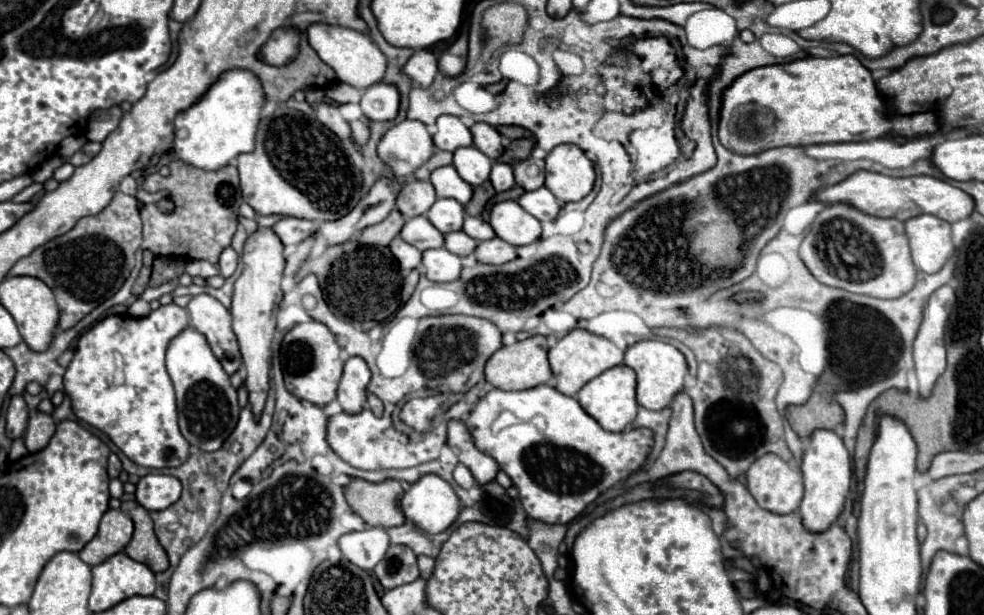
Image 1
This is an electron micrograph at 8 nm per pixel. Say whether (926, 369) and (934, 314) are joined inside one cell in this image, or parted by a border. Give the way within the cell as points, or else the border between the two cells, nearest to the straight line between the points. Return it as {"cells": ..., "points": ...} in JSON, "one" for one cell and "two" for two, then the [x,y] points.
{"cells":"one","points":[[927,342]]}

